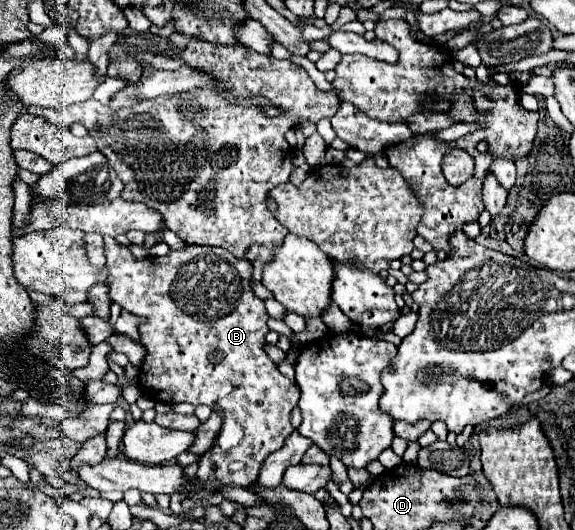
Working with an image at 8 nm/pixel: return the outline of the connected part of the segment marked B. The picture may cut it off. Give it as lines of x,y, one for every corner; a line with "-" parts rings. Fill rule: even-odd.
105,238
103,248
107,256
107,278
103,282
109,286
111,302
141,318
139,336
147,350
147,356
139,366
141,394
165,404
205,404
223,418
215,444
199,458
197,478
205,484
205,490
193,494
191,500
197,502
213,494
215,486
249,486
257,480
267,454
279,450
285,438
295,430
291,414
301,396
295,380
285,378
263,350
265,334
269,332
269,314
263,300
259,300
251,290
251,264
235,258
223,248
191,244
187,244
185,250
169,252
169,256
149,256
145,260
137,260
129,248
121,246
115,238

